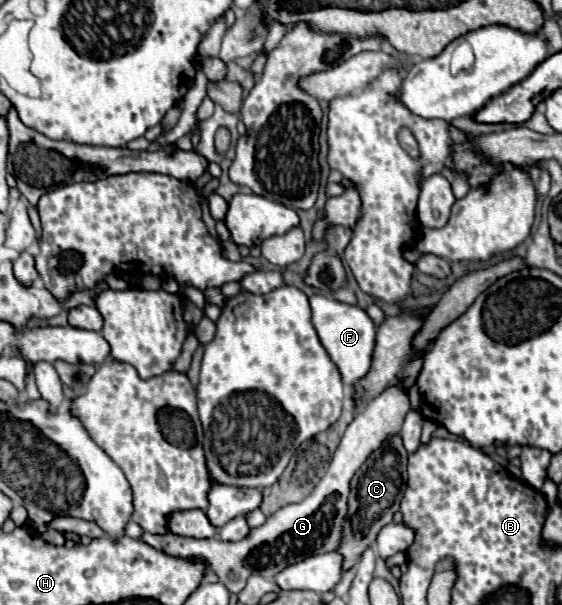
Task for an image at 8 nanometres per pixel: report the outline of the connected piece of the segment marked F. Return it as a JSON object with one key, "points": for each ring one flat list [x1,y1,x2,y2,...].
{"points":[[323,294,311,296,309,304,311,304,311,322,317,330,317,336,323,344,323,348,327,350,329,358,339,368,343,382,347,386,353,386,357,380,361,380,361,376,365,376,365,372,369,372,369,366,371,366,371,354,373,354,373,346,375,346,375,326,371,322,371,318,367,316,365,310,343,304,335,298,323,296]]}

